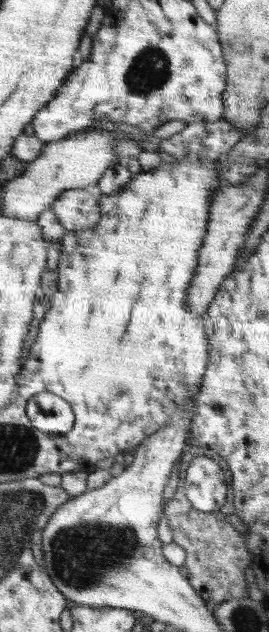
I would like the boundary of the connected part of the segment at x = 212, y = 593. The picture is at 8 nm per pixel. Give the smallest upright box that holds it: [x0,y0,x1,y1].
[165,447,253,607]

